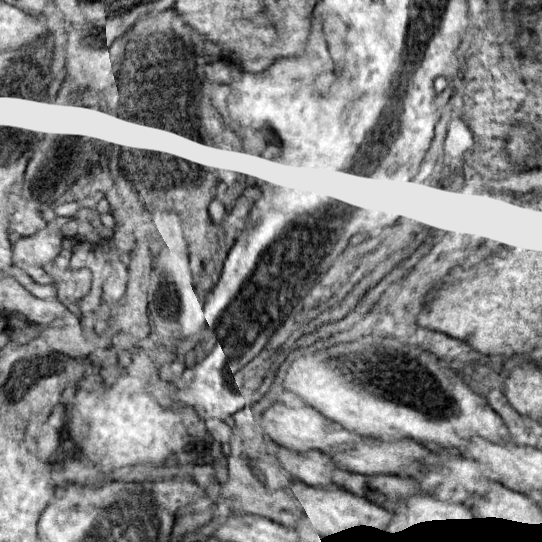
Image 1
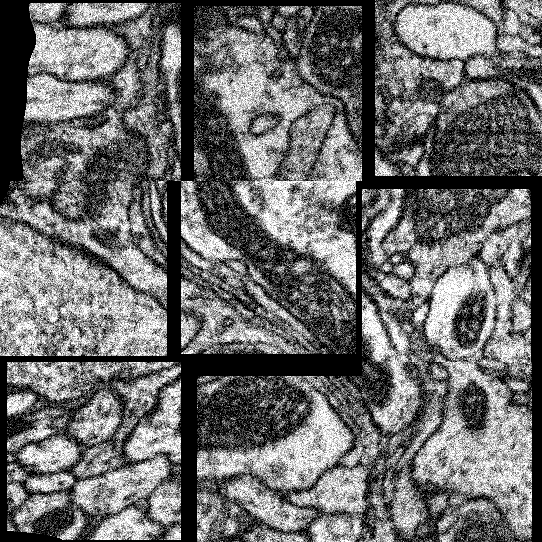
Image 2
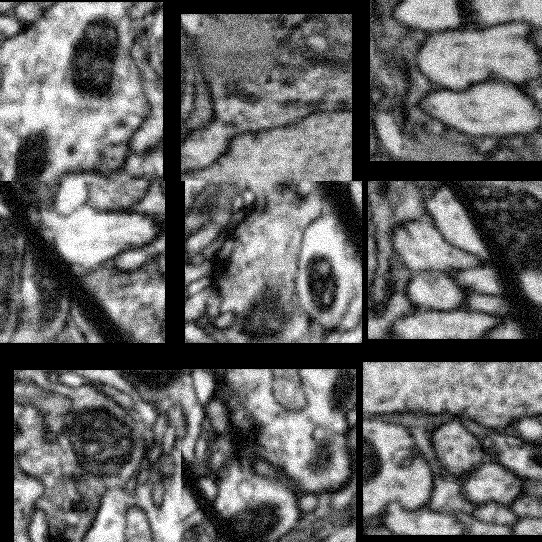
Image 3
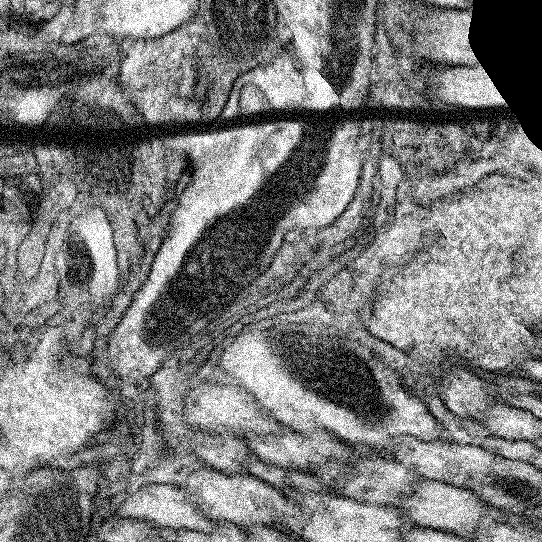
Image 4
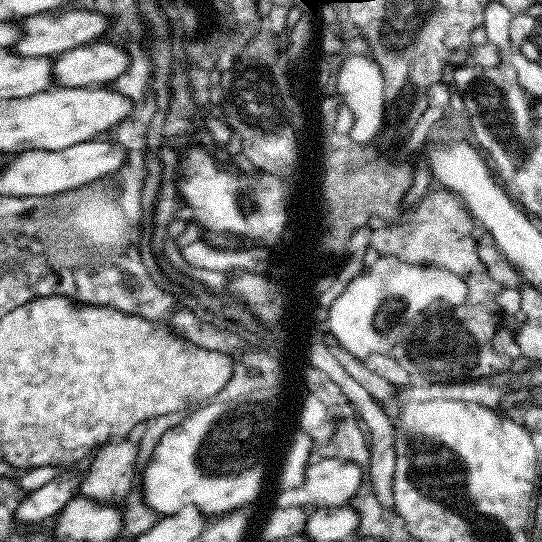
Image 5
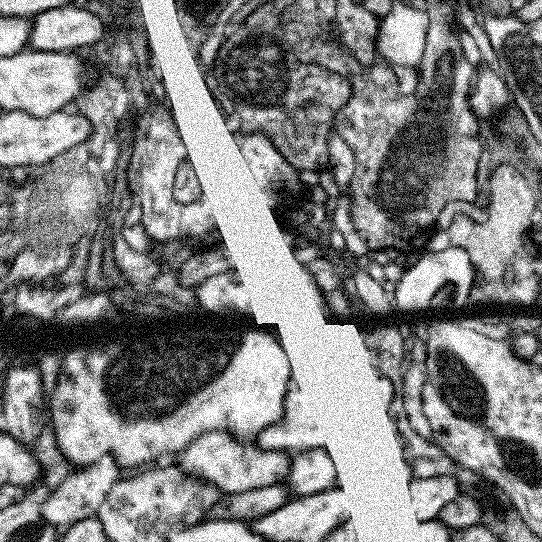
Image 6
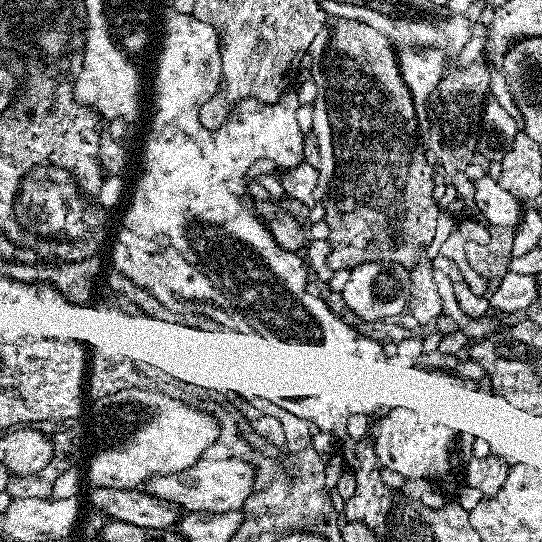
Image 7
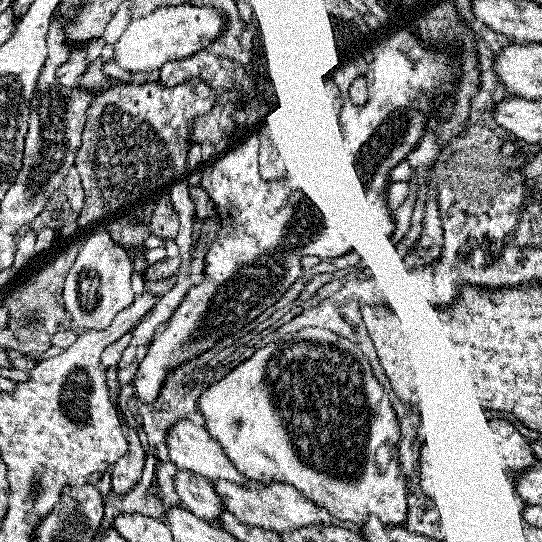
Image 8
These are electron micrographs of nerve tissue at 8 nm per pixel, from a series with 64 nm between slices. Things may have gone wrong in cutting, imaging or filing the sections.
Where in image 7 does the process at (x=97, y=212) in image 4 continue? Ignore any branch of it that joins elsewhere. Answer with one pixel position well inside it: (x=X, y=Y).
(x=376, y=289)

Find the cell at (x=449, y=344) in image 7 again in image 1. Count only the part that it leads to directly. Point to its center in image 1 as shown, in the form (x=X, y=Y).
(x=102, y=358)

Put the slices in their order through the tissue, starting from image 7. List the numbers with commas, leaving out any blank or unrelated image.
7, 1, 4, 2, 8, 3, 6, 5

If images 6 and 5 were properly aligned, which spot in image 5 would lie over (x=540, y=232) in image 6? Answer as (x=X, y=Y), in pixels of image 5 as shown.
(x=481, y=249)

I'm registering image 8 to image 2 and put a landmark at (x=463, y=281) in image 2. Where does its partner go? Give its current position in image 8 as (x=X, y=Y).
(x=106, y=261)

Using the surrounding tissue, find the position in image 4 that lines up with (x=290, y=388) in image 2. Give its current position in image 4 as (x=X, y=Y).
(x=285, y=330)

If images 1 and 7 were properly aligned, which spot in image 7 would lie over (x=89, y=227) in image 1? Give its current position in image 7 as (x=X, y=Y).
(x=457, y=195)

